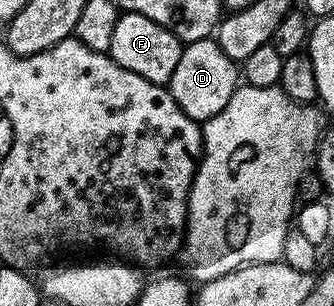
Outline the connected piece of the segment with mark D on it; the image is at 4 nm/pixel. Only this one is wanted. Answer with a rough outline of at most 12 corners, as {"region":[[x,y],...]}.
{"region":[[216,40],[190,41],[167,86],[203,123],[239,88]]}

